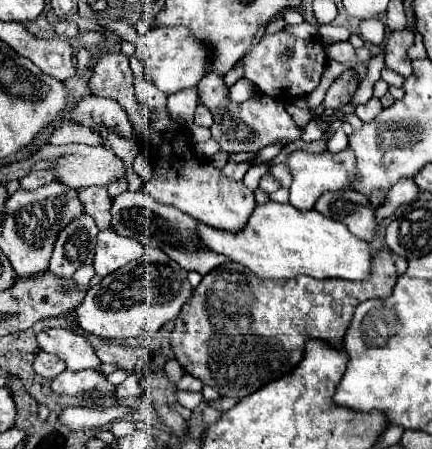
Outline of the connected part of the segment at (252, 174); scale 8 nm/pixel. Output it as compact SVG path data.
M263 163L263 165L253 165L247 173L245 173L245 185L251 189L251 191L255 191L257 189L257 185L259 185L259 177L261 175L265 175L267 171L269 171L269 167L271 167L271 163Z

